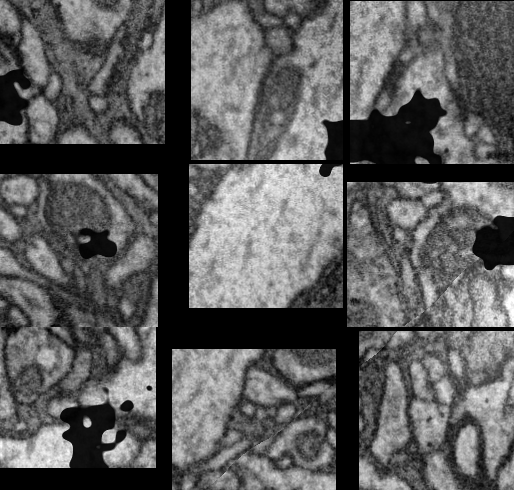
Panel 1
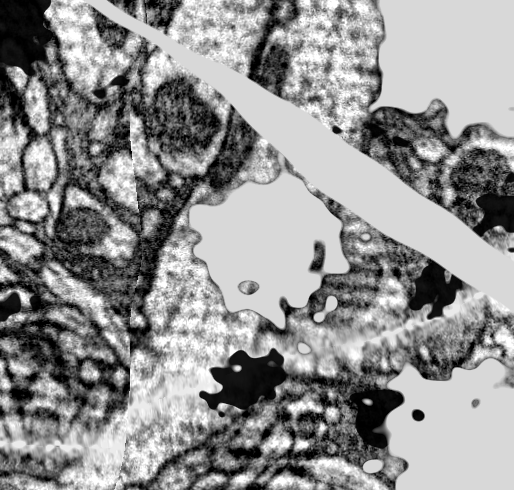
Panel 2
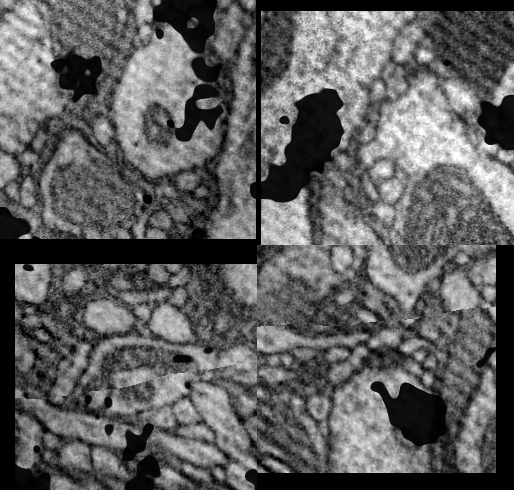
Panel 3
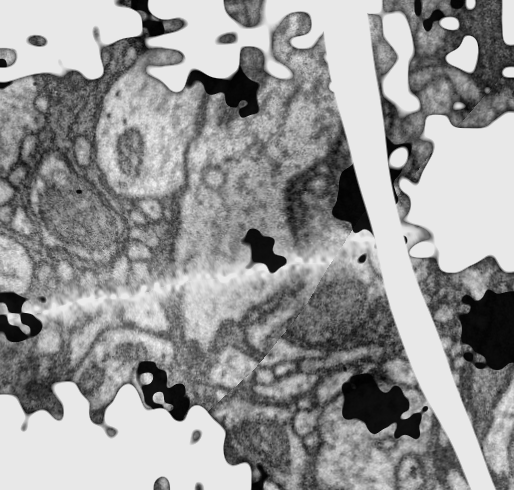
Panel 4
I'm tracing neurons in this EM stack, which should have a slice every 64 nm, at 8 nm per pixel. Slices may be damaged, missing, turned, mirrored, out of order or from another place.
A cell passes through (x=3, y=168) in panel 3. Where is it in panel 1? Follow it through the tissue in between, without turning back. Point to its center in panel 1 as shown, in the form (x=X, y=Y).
(x=22, y=189)

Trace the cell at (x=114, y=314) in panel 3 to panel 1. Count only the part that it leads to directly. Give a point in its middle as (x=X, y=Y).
(x=34, y=299)

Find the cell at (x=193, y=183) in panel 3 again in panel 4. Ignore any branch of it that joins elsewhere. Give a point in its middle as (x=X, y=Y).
(x=152, y=209)

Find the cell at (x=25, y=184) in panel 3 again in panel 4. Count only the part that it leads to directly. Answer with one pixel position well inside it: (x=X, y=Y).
(x=23, y=225)

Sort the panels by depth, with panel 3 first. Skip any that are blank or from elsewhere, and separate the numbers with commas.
3, 4, 1, 2

